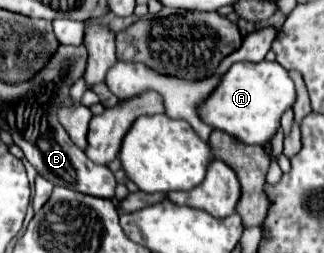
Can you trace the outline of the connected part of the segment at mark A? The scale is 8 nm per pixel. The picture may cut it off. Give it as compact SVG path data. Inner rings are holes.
M237 62L221 76L217 88L197 106L199 118L215 130L223 130L243 144L265 144L277 132L281 114L293 106L295 86L279 62Z

